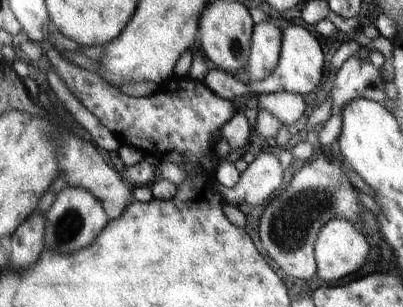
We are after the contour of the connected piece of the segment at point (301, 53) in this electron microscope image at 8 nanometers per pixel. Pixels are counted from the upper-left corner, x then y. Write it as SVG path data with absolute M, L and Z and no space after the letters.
M283 25L282 31L282 51L280 51L280 59L276 69L272 71L272 75L268 79L259 81L258 83L248 83L247 89L249 93L269 94L288 92L298 95L306 95L312 91L318 90L321 85L324 73L324 53L320 47L320 42L306 28L300 25Z

